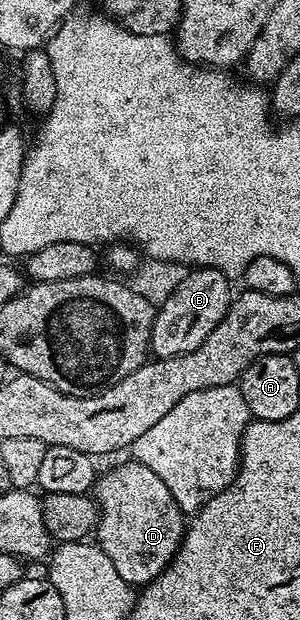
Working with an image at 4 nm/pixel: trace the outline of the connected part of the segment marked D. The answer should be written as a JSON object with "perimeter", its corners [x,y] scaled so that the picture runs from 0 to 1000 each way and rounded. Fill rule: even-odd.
{"perimeter":[[[447,742],[420,744],[377,753],[360,765],[333,763],[313,779],[310,802],[323,811],[323,840],[310,868],[350,895],[377,903],[403,934],[440,948],[473,948],[563,911],[573,897],[590,890],[617,853],[617,829],[600,823],[590,806],[577,806],[577,794],[550,787],[550,779],[500,755],[483,755],[483,748]]]}

